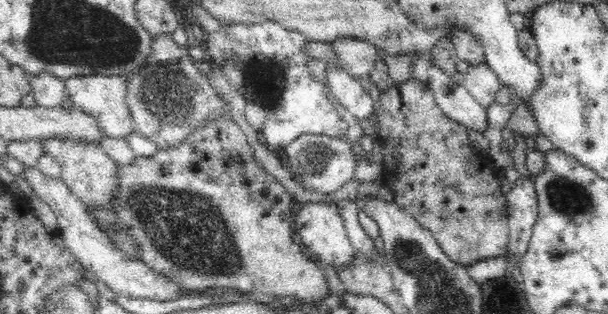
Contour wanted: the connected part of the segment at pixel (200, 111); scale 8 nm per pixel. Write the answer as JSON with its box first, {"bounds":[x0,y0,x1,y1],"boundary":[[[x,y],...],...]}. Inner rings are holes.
{"bounds":[125,33,229,150],"boundary":[[[162,33],[152,37],[152,51],[144,61],[144,66],[125,77],[128,81],[126,103],[132,113],[135,133],[152,139],[159,150],[180,145],[200,124],[208,123],[212,115],[229,114],[226,103],[211,87],[208,77],[198,70],[198,66],[199,63],[193,62],[186,47],[178,47],[174,43],[173,33]]]}

